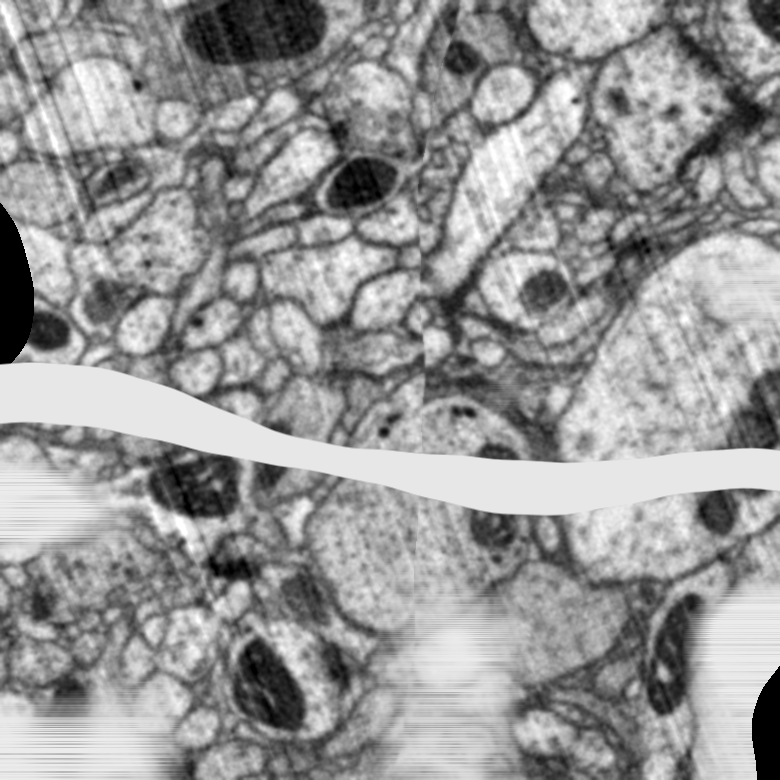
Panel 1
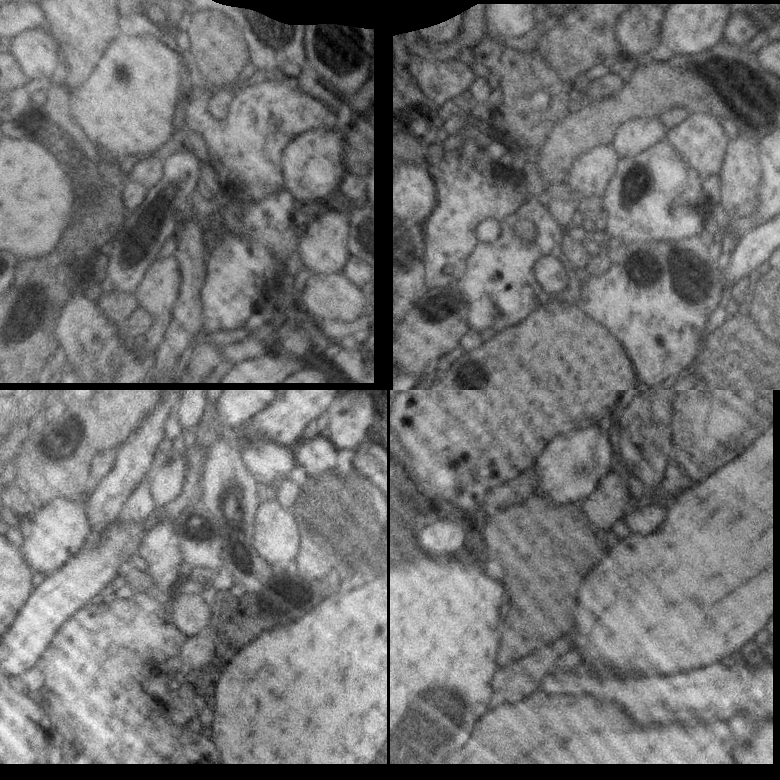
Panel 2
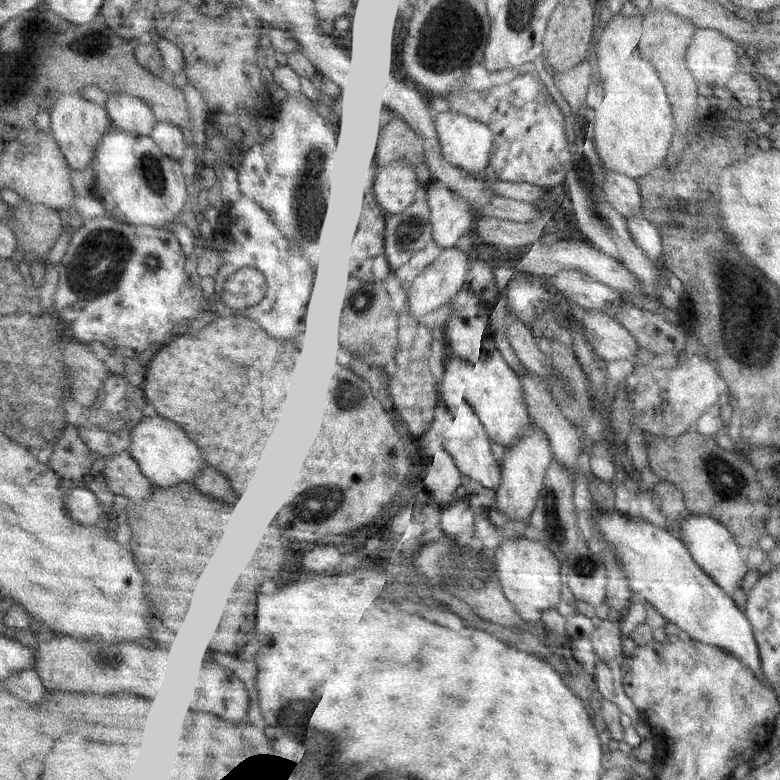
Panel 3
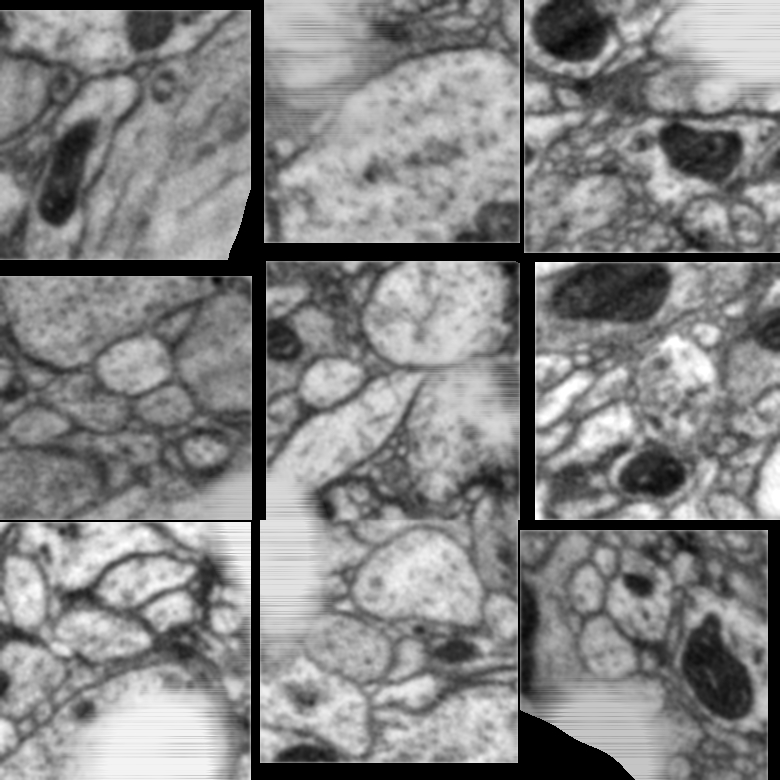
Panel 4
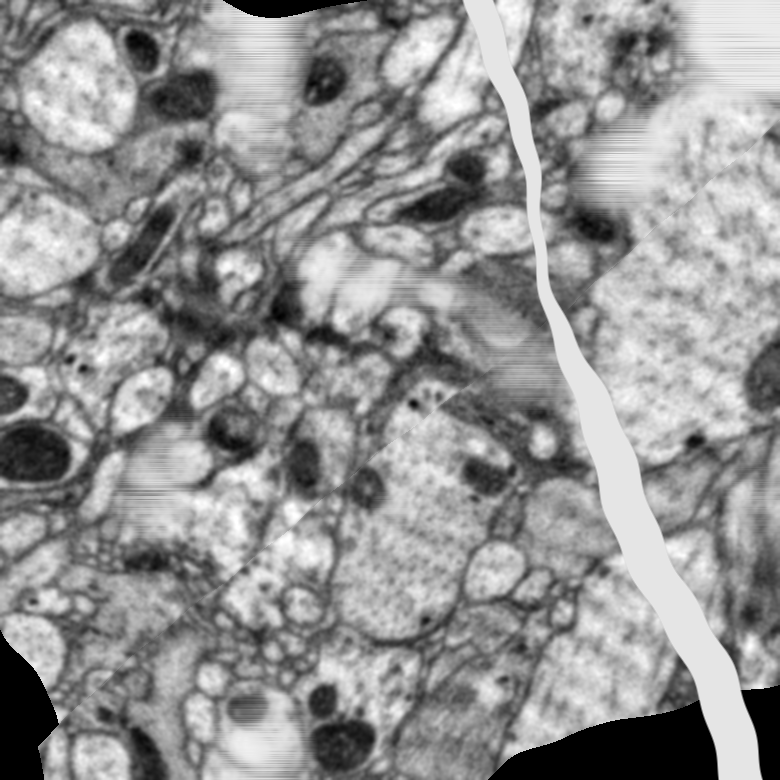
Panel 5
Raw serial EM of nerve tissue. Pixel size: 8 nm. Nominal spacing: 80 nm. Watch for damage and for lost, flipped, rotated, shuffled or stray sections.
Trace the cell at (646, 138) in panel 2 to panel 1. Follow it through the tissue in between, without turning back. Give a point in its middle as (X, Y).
(138, 661)

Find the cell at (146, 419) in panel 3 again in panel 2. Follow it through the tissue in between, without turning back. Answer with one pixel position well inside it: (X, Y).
(569, 468)

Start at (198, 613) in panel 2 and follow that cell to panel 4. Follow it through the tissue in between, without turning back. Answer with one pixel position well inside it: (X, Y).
(392, 517)

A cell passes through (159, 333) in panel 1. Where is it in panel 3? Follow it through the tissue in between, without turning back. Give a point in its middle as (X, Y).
(467, 143)

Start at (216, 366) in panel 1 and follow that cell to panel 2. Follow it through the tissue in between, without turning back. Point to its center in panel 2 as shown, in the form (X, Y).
(410, 193)

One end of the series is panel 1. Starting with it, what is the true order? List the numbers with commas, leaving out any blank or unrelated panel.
1, 4, 3, 5, 2

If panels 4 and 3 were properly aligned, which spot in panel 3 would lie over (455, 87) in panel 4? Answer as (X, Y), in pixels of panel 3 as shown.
(549, 728)

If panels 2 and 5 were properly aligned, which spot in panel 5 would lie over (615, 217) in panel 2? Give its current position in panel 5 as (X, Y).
(270, 691)

